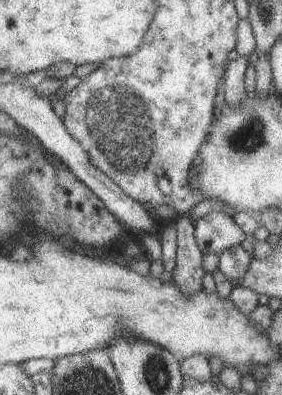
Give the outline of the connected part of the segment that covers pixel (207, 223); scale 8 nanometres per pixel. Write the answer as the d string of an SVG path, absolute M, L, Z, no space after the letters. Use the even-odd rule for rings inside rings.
M211 211L198 219L193 234L203 255L222 253L240 246L242 241L249 238L233 220L233 216L219 211Z

